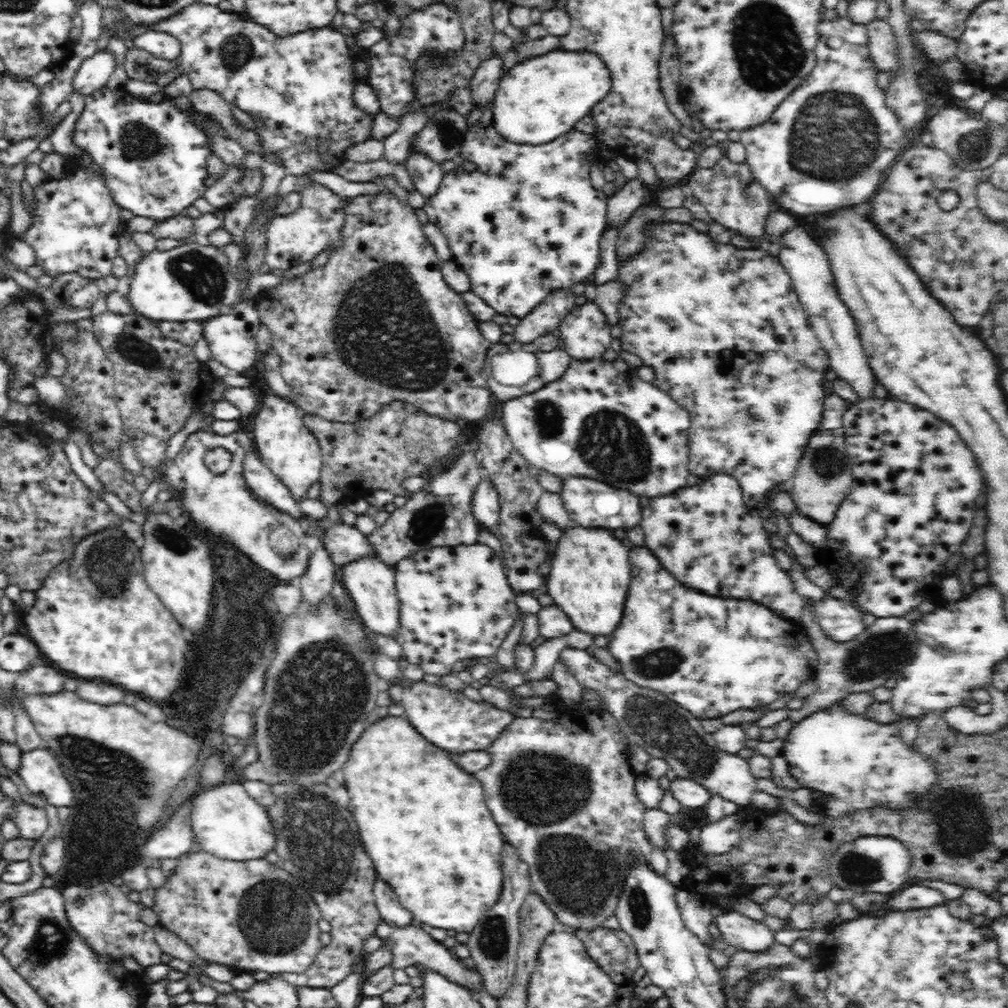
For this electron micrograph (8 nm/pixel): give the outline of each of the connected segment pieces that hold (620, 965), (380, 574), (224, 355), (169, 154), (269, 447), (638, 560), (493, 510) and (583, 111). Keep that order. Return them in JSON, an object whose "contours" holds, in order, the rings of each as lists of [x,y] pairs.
{"contours":[[[[598,927],[591,931],[578,929],[574,933],[584,945],[586,954],[604,972],[607,972],[618,986],[630,981],[633,972],[639,966],[639,956],[637,955],[635,942],[625,930]]],[[[364,554],[354,560],[340,564],[340,574],[344,590],[348,593],[349,602],[354,604],[356,614],[371,631],[383,635],[392,634],[398,624],[398,601],[394,593],[394,571],[378,555]]],[[[260,296],[253,300],[245,300],[237,304],[236,307],[227,309],[221,312],[220,315],[212,316],[202,322],[204,323],[202,324],[202,335],[204,340],[208,342],[212,354],[211,358],[221,362],[235,374],[249,370],[260,355],[256,345],[259,325],[262,324],[258,312],[259,298]]],[[[104,86],[85,95],[83,113],[75,124],[74,143],[80,150],[85,149],[91,154],[94,162],[101,164],[115,201],[122,208],[132,210],[135,215],[152,218],[155,225],[180,214],[194,200],[204,196],[202,180],[206,176],[206,158],[211,153],[206,147],[206,135],[200,127],[192,125],[188,116],[178,111],[168,99],[154,104],[146,98],[132,96],[128,104],[128,93]]],[[[264,394],[258,412],[252,416],[252,434],[254,444],[260,452],[259,458],[262,458],[261,462],[286,483],[294,498],[299,501],[310,485],[318,480],[323,454],[316,433],[308,428],[298,408],[294,400],[278,394]]],[[[644,546],[630,548],[630,564],[632,564],[632,584],[630,584],[630,594],[627,596],[624,616],[619,627],[615,630],[614,636],[607,638],[608,646],[606,647],[621,663],[622,673],[628,680],[635,682],[638,686],[660,691],[667,698],[683,706],[698,718],[718,718],[733,710],[760,707],[774,702],[783,693],[794,693],[801,682],[814,677],[818,655],[813,650],[799,622],[784,619],[768,607],[753,600],[724,600],[724,598],[718,598],[718,596],[708,596],[708,594],[694,592],[694,590],[682,586],[666,568],[662,568],[658,558]]],[[[490,480],[478,485],[473,498],[473,515],[479,528],[492,530],[499,522],[500,503],[498,493],[492,488]]],[[[556,48],[539,56],[519,60],[515,66],[505,72],[502,80],[497,84],[495,95],[492,97],[493,124],[498,132],[514,142],[542,144],[554,140],[556,136],[570,130],[578,120],[591,114],[596,104],[604,100],[611,91],[612,81],[612,71],[604,62],[604,58],[590,50]]]]}

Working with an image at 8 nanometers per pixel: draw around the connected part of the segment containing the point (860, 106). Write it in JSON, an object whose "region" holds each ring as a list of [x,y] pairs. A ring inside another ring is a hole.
{"region":[[[839,17],[831,21],[821,21],[819,24],[819,39],[814,48],[815,60],[810,74],[800,82],[800,86],[796,86],[790,92],[790,96],[784,98],[784,102],[780,102],[774,112],[772,112],[768,120],[746,126],[740,130],[740,138],[738,140],[745,146],[746,161],[751,166],[753,175],[756,180],[759,180],[764,188],[767,188],[773,195],[773,201],[778,204],[783,210],[788,210],[791,214],[799,218],[806,219],[806,216],[828,215],[842,211],[842,206],[854,206],[854,204],[862,204],[868,202],[870,196],[878,188],[878,182],[884,174],[884,170],[889,168],[890,164],[897,158],[900,150],[907,147],[910,143],[908,138],[908,130],[903,125],[903,116],[895,108],[892,108],[887,103],[886,90],[878,87],[876,83],[876,74],[879,70],[876,68],[875,62],[871,58],[868,48],[868,37],[866,34],[866,27],[863,24],[856,24],[850,22],[850,19]]]}

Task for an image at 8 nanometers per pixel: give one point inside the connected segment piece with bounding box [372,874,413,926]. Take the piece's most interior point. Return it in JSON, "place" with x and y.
{"place":[388,904]}

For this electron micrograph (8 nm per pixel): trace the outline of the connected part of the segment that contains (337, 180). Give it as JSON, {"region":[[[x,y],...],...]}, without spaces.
{"region":[[[312,171],[308,173],[316,183],[324,185],[340,198],[351,199],[358,195],[374,195],[381,190],[381,186],[374,181],[351,182],[333,172]]]}

